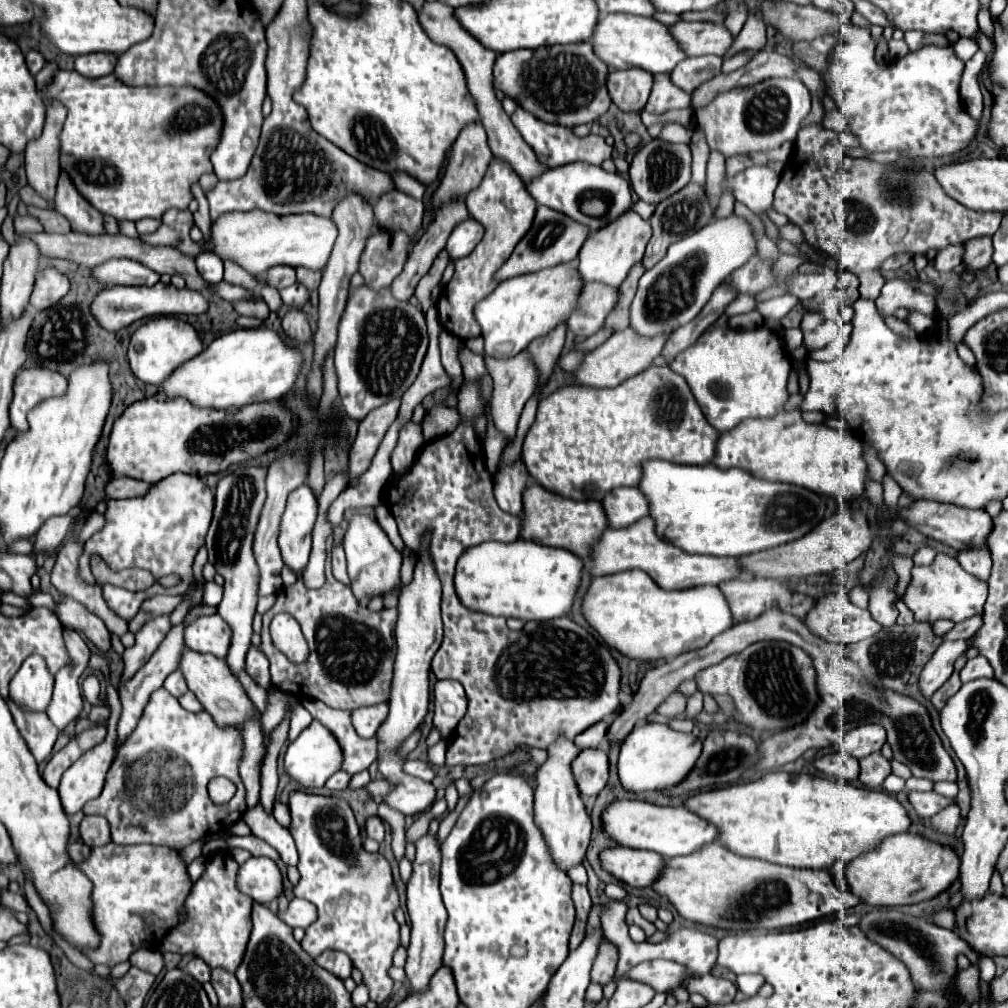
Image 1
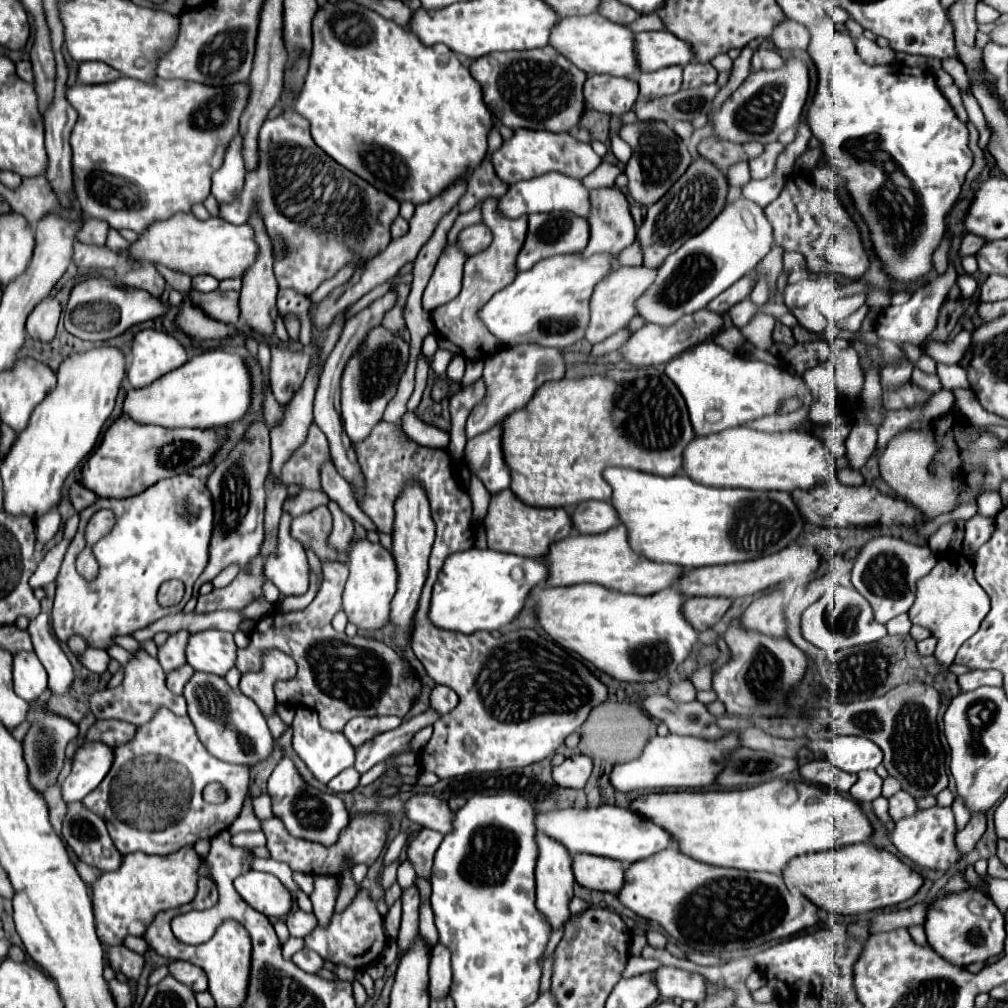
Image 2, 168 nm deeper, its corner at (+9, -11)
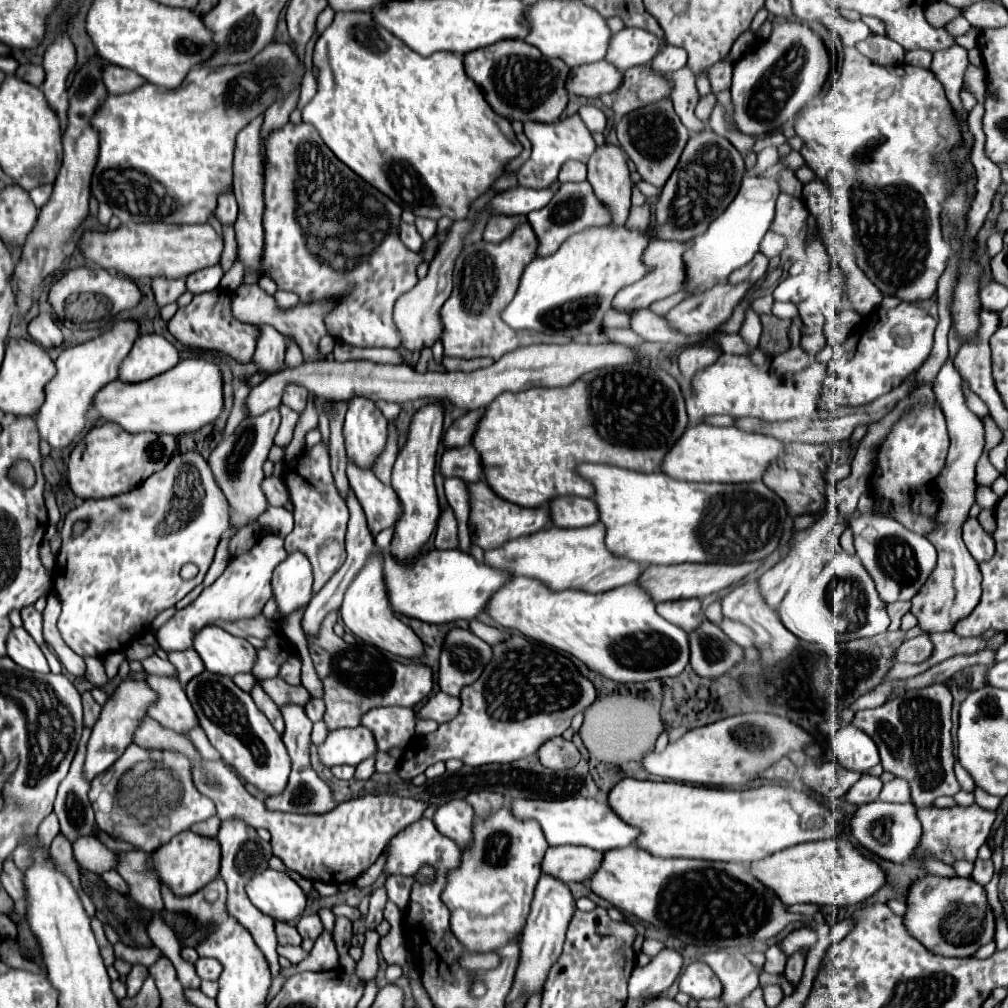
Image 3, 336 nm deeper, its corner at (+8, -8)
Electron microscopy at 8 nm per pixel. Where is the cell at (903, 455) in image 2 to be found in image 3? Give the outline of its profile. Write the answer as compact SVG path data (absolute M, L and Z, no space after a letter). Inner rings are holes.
M946 360L946 364L940 368L940 372L932 384L932 392L936 398L944 398L944 416L948 422L948 434L954 434L954 438L950 440L950 452L948 452L946 466L944 466L942 474L936 478L936 486L942 494L942 506L940 506L938 514L934 516L934 518L938 518L938 530L928 534L930 542L938 550L938 564L932 570L930 578L924 582L922 590L918 590L918 594L910 600L910 604L912 604L910 612L918 618L920 628L928 634L952 630L952 626L960 618L968 616L980 600L980 582L982 582L978 562L966 550L962 536L960 536L960 528L962 528L962 522L968 518L970 506L976 502L974 466L976 466L976 462L982 454L982 448L984 448L984 424L966 406L962 378L956 372L952 360Z

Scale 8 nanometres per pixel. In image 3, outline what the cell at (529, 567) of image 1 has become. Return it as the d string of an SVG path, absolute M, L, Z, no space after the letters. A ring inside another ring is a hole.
M428 550L422 552L410 566L394 562L390 552L382 552L384 580L388 590L388 602L396 614L416 618L430 624L444 624L452 620L472 620L484 612L488 598L512 576L508 572L494 570L486 564L478 564L472 556L456 550Z

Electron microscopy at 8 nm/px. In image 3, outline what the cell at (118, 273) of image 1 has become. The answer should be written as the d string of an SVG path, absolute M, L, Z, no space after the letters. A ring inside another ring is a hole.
M154 278L152 280L152 290L154 290L154 296L156 296L156 304L162 308L170 302L176 302L186 292L186 284L184 284L184 280Z

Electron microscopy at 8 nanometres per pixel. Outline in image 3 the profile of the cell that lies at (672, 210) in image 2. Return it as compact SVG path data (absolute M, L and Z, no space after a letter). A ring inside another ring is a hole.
M710 126L702 134L692 134L680 156L678 166L666 180L656 204L656 236L660 240L692 240L706 232L710 222L718 218L734 200L744 178L742 154Z

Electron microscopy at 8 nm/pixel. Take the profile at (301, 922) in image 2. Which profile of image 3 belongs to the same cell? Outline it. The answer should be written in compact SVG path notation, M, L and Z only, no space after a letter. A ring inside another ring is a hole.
M316 914L302 916L298 920L296 928L298 928L298 932L300 932L302 938L310 938L310 940L316 940L324 932L324 926L322 926L322 922L320 922L320 918Z

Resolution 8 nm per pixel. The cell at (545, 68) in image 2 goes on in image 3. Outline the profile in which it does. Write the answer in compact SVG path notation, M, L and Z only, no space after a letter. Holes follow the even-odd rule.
M506 40L486 46L486 50L472 50L464 54L464 70L484 92L486 102L496 114L520 122L554 122L568 104L564 80L568 66L558 58L548 58L524 40Z

